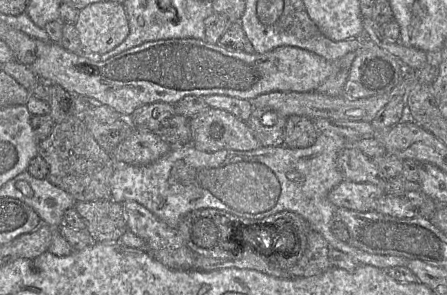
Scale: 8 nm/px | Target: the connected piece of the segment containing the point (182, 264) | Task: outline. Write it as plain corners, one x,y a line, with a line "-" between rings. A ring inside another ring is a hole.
136,201
123,203
128,230
145,242
145,249
157,261
173,270
194,270
193,252
185,245
177,228
169,227

